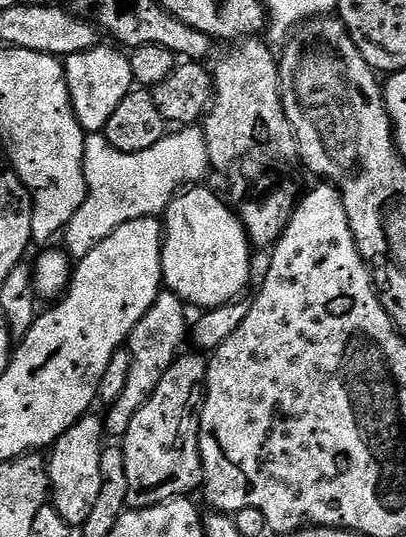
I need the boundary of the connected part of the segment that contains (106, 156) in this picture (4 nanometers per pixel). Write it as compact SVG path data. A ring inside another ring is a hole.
M198 127L181 128L176 131L166 133L159 144L154 144L151 148L143 152L119 152L105 138L104 133L90 133L85 140L85 199L75 216L65 226L63 231L64 249L68 251L74 259L80 260L87 257L115 228L127 224L131 220L140 218L151 218L160 215L168 206L169 201L182 188L190 184L200 183L206 172L210 171L209 157L204 133Z

